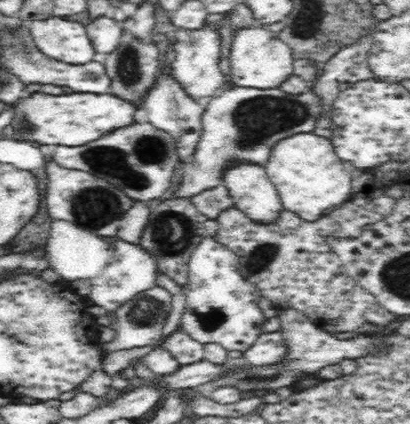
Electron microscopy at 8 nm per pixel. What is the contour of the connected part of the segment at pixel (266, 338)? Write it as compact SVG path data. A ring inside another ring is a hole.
M279 331L263 332L241 357L246 367L248 365L272 365L281 360L284 352L283 337Z

